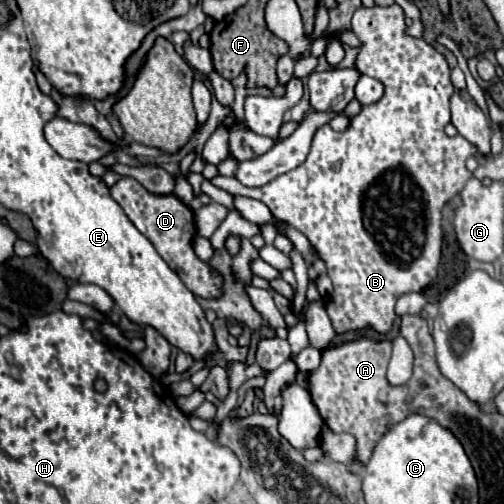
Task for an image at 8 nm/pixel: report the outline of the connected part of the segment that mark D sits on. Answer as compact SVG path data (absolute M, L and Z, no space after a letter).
M122 177L112 189L112 199L124 209L126 217L132 221L132 225L150 239L158 255L168 263L168 267L182 277L182 283L194 291L200 297L218 297L220 291L220 277L204 263L200 261L192 251L192 237L196 235L192 211L176 197L176 195L152 195L148 193L136 179Z

